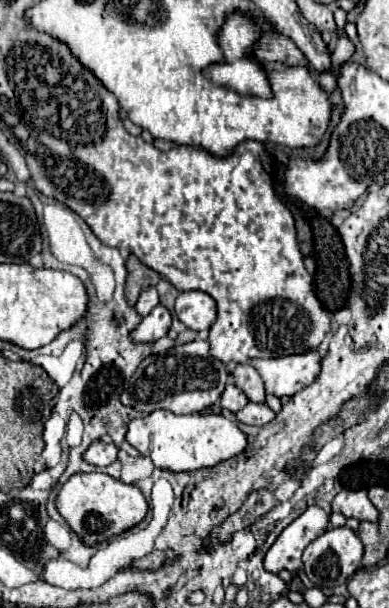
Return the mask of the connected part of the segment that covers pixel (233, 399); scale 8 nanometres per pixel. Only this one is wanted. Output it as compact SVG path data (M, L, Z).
M229 384L221 396L221 406L225 410L231 410L231 412L239 412L247 402L249 402L247 396L233 384Z

